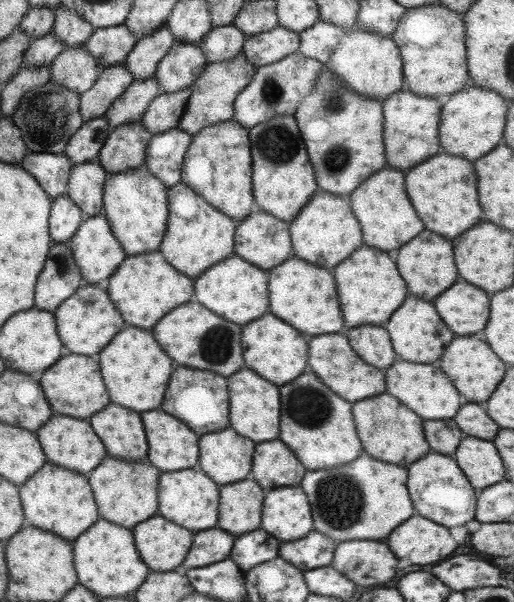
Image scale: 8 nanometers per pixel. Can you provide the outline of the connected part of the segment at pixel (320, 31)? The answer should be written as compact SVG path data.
M318 20L299 34L299 51L302 56L325 64L345 30L330 22Z

